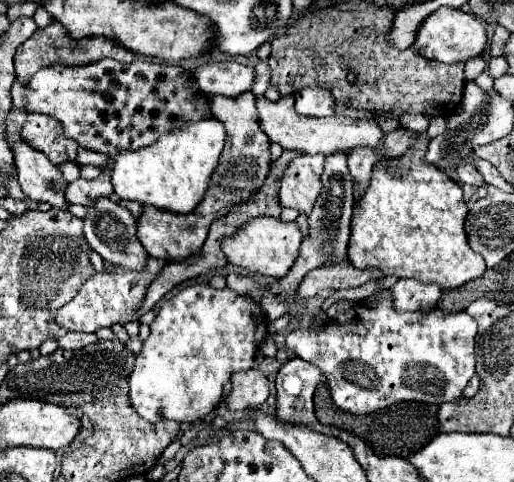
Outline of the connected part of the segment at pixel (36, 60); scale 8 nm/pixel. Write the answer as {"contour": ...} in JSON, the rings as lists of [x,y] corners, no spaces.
{"contour":[[[50,23],[48,27],[44,29],[38,29],[24,45],[18,47],[16,51],[16,77],[22,85],[26,85],[30,81],[30,77],[44,65],[54,65],[54,63],[60,63],[60,65],[88,65],[88,63],[94,63],[94,61],[100,61],[104,57],[112,57],[116,61],[122,61],[122,63],[132,63],[134,59],[134,53],[128,51],[126,47],[120,47],[118,43],[114,43],[112,39],[108,37],[84,37],[84,39],[72,39],[68,35],[68,31],[58,23]]]}

